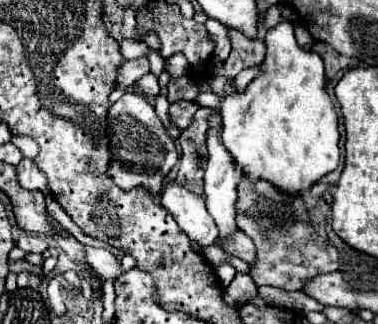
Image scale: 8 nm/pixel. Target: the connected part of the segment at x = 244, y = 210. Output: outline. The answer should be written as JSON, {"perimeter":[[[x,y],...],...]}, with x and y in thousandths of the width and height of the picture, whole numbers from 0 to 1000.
{"perimeter":[[[638,549],[627,586],[627,698],[680,759],[680,809],[659,846],[680,883],[706,877],[743,895],[796,895],[802,864],[892,833],[897,778],[823,704],[796,605],[738,593],[701,556],[659,562],[653,549]]]}

